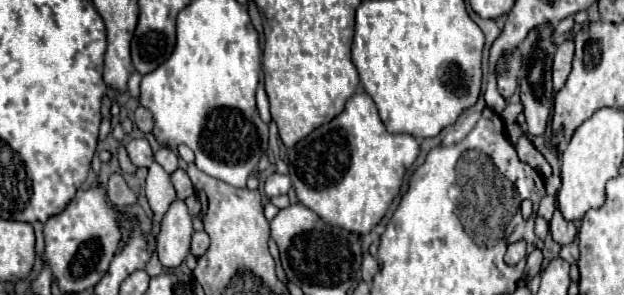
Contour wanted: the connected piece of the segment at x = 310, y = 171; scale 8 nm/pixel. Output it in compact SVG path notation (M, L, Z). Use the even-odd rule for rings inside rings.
M355 93L347 99L345 109L331 123L317 127L311 135L289 149L289 177L297 191L297 199L313 209L321 219L353 231L357 235L369 233L387 213L391 201L397 197L405 171L415 163L419 155L419 143L411 135L393 135L379 119L377 107L367 93Z

